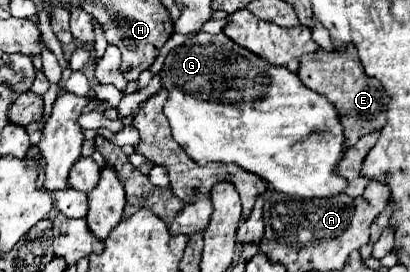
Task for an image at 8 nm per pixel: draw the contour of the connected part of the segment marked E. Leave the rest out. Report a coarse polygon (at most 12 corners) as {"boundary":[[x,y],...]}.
{"boundary":[[354,47],[300,57],[298,77],[336,107],[352,147],[384,127],[390,97]]}

